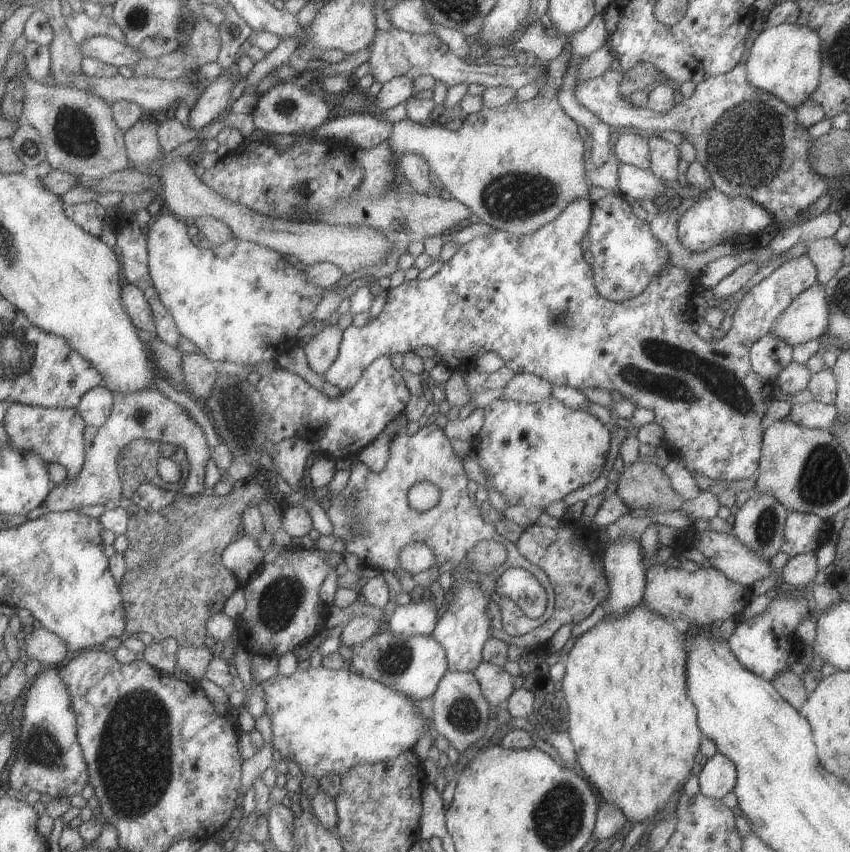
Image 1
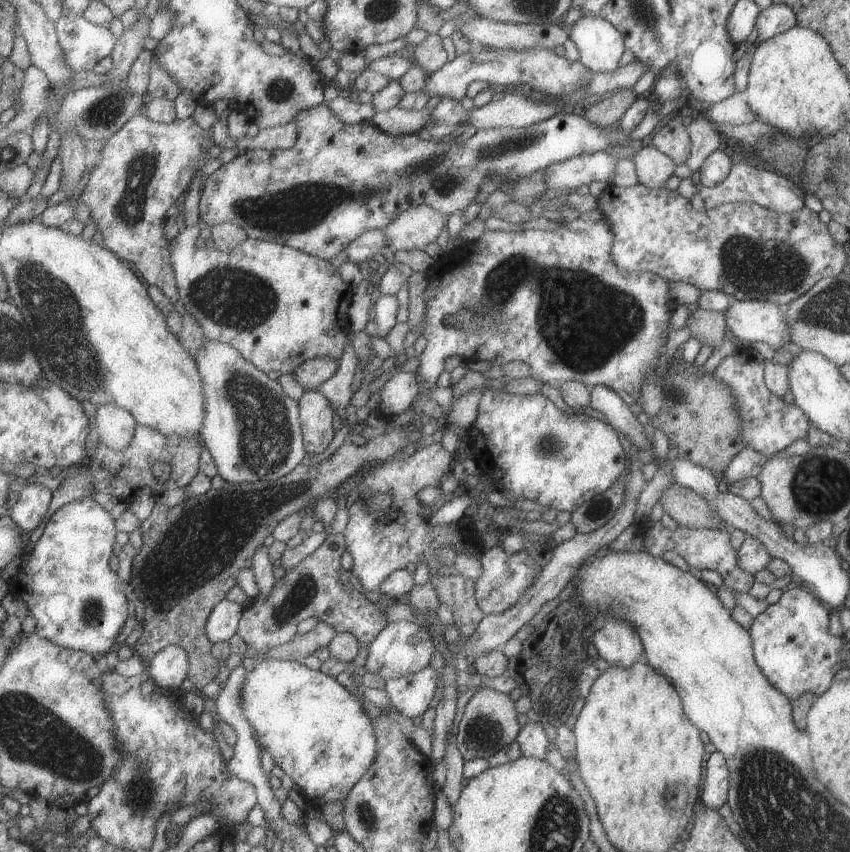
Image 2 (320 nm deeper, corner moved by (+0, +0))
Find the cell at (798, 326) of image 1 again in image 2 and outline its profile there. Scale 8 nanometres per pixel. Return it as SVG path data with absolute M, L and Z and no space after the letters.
M732 299L723 314L729 335L738 343L761 341L776 350L789 342L789 326L782 310L767 301Z

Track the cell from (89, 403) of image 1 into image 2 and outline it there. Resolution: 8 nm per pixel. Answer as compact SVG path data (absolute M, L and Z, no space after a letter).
M115 403L97 408L96 429L101 442L118 451L128 449L139 425L137 419L127 409Z

